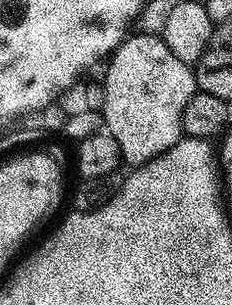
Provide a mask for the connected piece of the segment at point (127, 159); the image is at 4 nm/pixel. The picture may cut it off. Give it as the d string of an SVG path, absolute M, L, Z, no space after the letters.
M128 33L106 59L106 66L107 71L101 77L102 125L117 140L117 148L121 148L123 162L128 167L144 166L184 137L181 112L185 112L185 104L197 92L195 71L169 52L158 33Z

